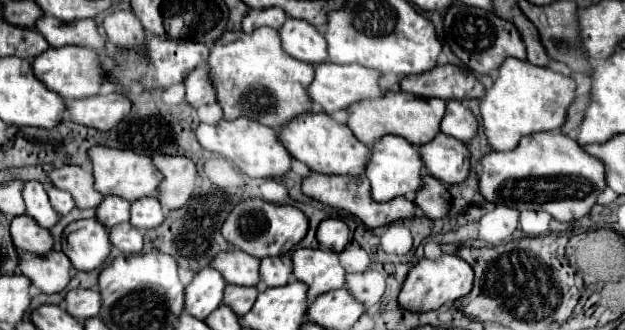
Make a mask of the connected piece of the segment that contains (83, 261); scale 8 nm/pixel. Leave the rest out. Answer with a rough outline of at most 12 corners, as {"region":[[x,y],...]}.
{"region":[[97,219],[69,223],[63,253],[77,271],[99,269],[109,231]]}

